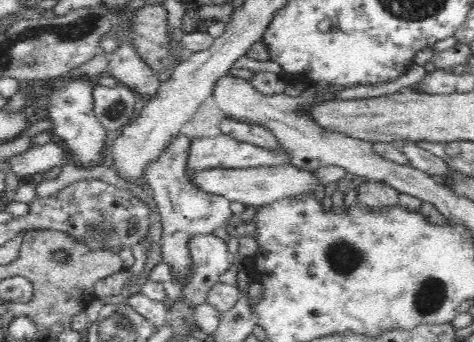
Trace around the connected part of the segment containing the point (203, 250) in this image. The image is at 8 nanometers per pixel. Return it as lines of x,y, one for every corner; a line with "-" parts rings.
191,234
184,243
186,251
197,268
191,284
185,285
179,298
187,310
206,305
209,291
219,282
220,276
229,269
231,255
228,245
215,234

